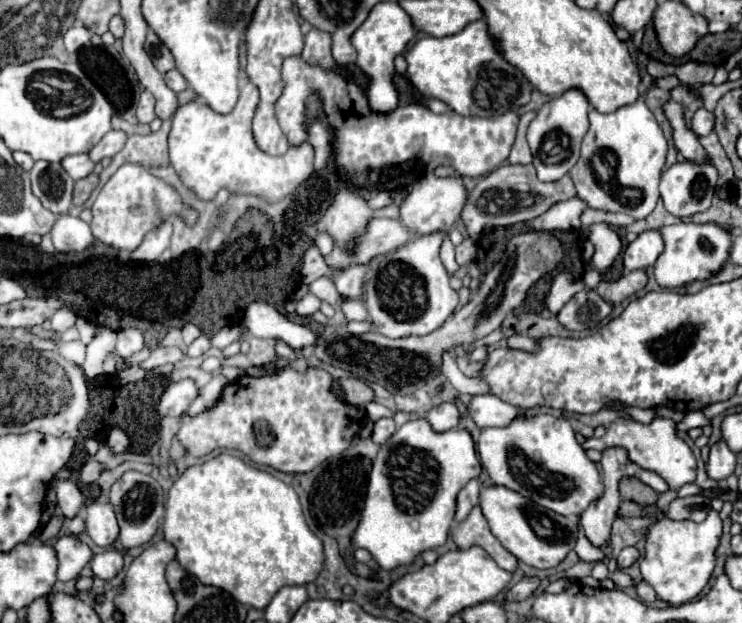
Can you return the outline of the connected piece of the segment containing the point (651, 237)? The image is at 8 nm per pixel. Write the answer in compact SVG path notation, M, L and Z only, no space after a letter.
M646 231L636 241L632 241L624 251L626 271L646 269L656 263L656 257L662 253L664 243L658 231Z

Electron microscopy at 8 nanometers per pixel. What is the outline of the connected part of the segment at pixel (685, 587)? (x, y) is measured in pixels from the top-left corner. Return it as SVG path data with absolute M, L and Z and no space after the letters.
M710 511L702 523L674 521L670 517L662 517L660 521L656 521L646 539L646 551L644 559L640 561L640 571L644 581L654 587L658 599L670 605L682 605L694 599L708 585L722 533L723 523L716 511Z

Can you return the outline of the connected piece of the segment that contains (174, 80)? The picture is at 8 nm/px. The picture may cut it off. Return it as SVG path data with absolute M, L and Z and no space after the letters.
M176 69L168 71L168 73L164 75L164 79L166 79L166 85L168 85L172 91L176 91L176 93L180 93L180 91L184 91L184 89L188 87L186 79L184 79L184 77L180 75L180 71L176 71Z

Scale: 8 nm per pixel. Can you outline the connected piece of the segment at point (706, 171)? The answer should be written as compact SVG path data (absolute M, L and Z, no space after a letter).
M674 163L660 181L664 207L676 217L692 217L706 211L714 197L716 179L718 173L712 163Z

